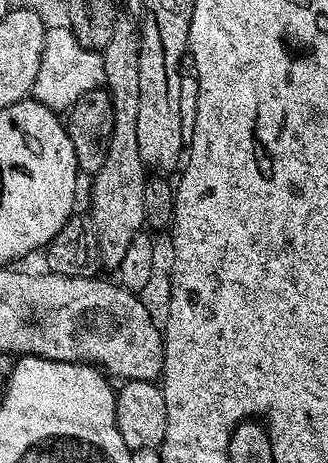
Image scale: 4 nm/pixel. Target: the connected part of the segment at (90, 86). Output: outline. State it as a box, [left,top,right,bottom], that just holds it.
[32,28,105,111]

